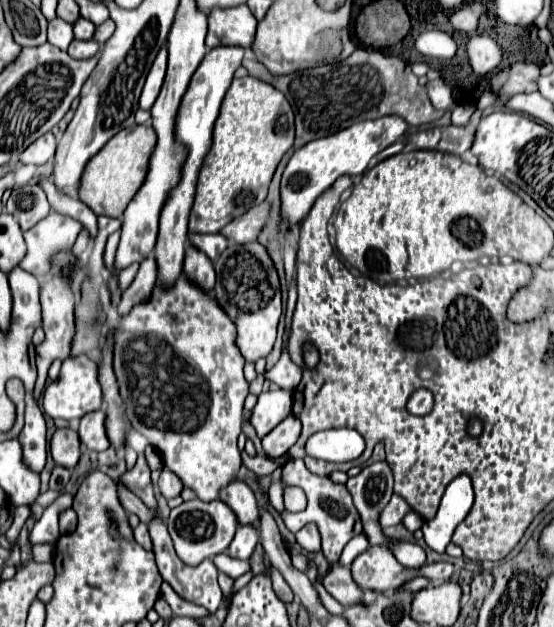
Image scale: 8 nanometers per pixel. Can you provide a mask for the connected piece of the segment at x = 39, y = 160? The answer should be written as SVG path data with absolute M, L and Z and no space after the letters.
M52 133L42 135L40 139L36 139L22 155L20 161L22 163L34 163L34 165L44 165L46 161L50 161L56 153L56 137Z

